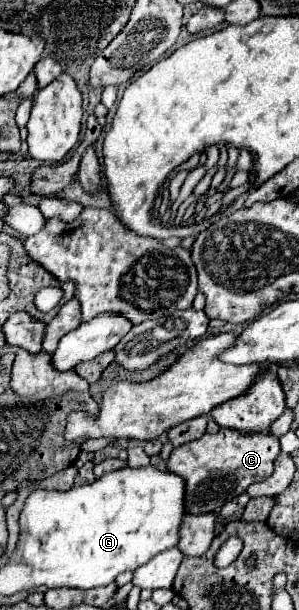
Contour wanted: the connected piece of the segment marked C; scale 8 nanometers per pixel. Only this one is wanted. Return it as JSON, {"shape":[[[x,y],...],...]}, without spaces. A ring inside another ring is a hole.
{"shape":[[[220,429],[214,435],[206,433],[198,441],[190,441],[190,443],[184,443],[184,445],[176,447],[172,451],[170,459],[166,461],[166,469],[170,473],[180,475],[184,479],[184,483],[186,483],[186,513],[190,513],[190,515],[218,513],[224,503],[228,503],[234,497],[238,497],[240,493],[244,493],[248,489],[248,485],[264,481],[274,471],[274,459],[278,455],[280,455],[280,443],[270,433],[248,433],[248,435],[242,435],[242,433]]]}

